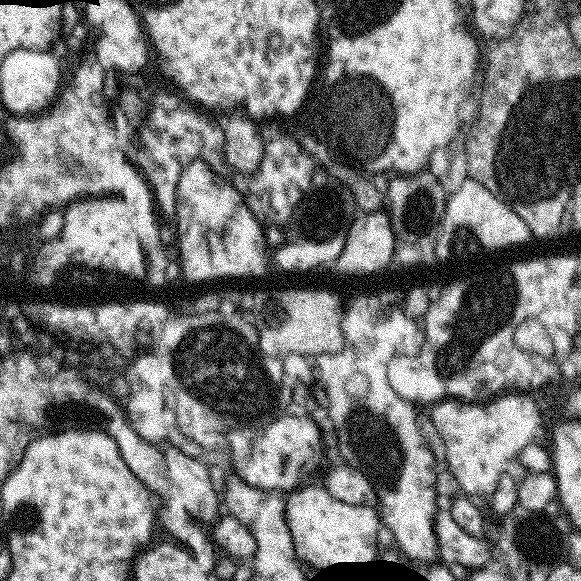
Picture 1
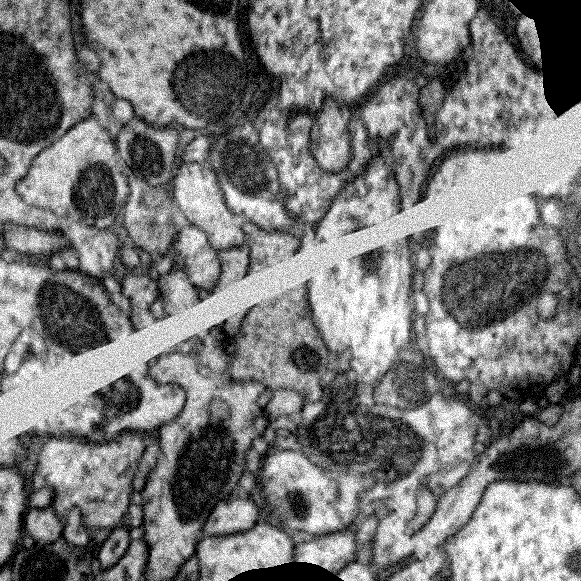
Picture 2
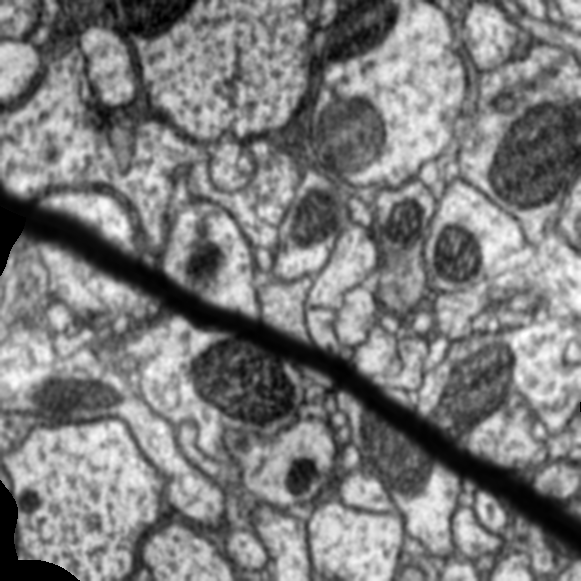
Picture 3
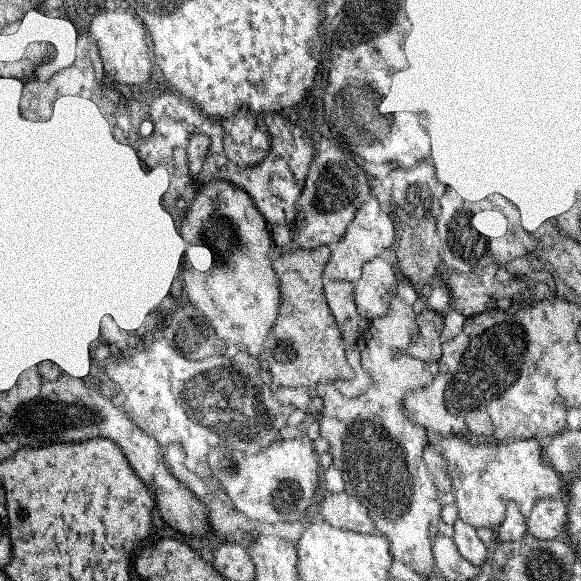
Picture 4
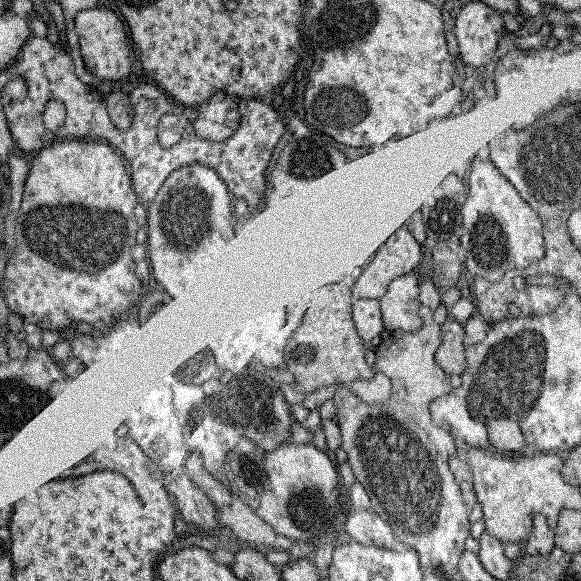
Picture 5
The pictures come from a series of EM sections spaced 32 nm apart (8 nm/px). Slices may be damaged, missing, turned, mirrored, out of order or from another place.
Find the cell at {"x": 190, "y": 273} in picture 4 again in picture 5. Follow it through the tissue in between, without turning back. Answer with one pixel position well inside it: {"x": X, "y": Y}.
{"x": 192, "y": 247}

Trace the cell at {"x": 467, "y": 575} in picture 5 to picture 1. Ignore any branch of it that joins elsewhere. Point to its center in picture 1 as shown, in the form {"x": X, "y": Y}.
{"x": 456, "y": 547}

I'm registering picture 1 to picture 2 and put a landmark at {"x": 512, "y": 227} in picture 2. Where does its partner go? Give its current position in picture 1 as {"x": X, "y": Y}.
{"x": 88, "y": 242}

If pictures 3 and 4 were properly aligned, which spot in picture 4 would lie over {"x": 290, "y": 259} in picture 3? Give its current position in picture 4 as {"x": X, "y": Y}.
{"x": 307, "y": 231}

